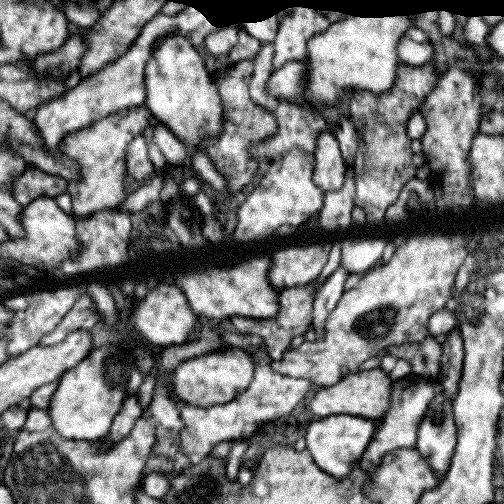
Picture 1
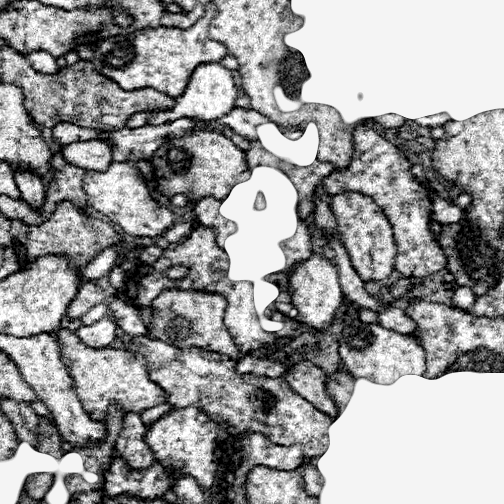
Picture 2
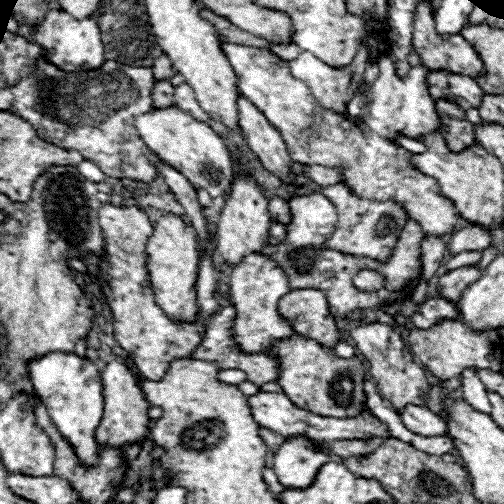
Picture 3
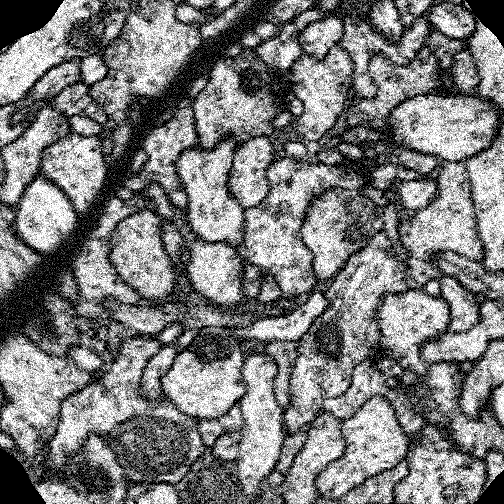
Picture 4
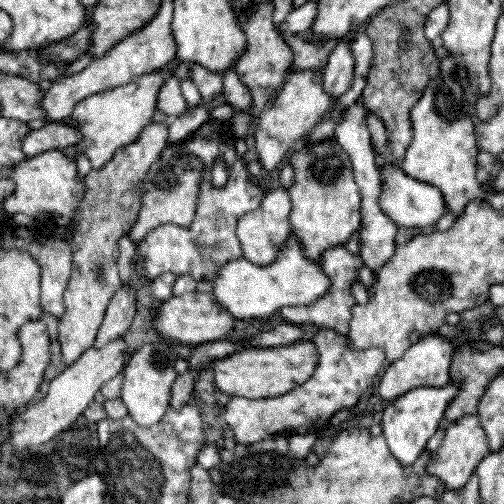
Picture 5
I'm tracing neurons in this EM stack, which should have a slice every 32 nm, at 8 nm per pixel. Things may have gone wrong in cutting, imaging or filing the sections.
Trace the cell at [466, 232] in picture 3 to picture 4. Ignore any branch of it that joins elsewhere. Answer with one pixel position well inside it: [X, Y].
[413, 195]

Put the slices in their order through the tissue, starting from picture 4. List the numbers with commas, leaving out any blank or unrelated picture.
4, 1, 2, 5, 3

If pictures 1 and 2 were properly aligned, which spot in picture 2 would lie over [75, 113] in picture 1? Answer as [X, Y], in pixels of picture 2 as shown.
[63, 402]

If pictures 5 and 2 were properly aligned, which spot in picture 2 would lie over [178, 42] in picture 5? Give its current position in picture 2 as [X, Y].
[38, 331]

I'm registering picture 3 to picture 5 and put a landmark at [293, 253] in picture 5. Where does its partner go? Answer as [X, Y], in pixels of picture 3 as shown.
[284, 332]

